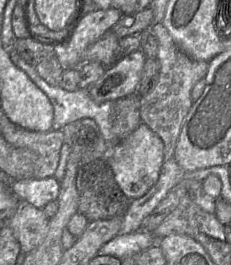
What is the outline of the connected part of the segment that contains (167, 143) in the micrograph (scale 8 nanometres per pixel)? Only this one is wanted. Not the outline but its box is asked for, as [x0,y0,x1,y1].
[140,22,208,161]

